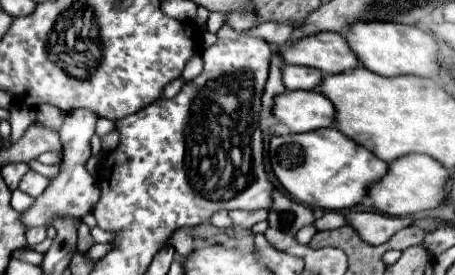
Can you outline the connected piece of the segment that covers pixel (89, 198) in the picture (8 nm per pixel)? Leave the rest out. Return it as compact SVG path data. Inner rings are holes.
M72 110L66 114L66 120L64 120L62 128L58 130L58 136L64 146L60 174L50 182L48 190L42 192L40 198L36 198L34 206L22 214L22 222L28 228L48 226L52 216L58 216L58 214L72 214L74 218L82 218L84 214L88 214L96 206L96 202L100 198L100 188L98 188L96 178L86 170L86 162L90 158L90 138L94 136L96 120L98 118L88 110Z

